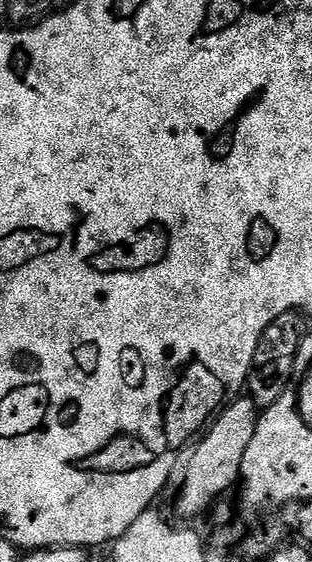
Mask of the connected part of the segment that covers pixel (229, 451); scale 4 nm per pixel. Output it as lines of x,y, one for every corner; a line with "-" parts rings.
238,398
226,404
217,413
212,423
204,429
203,435
196,441
197,449
189,456
189,465
185,468
185,481
182,482
181,493
177,496
179,515
201,516
205,511
206,515
224,497
221,495
232,484
234,487
240,481
243,458
247,454
251,438
255,438
258,419
259,409
249,398

